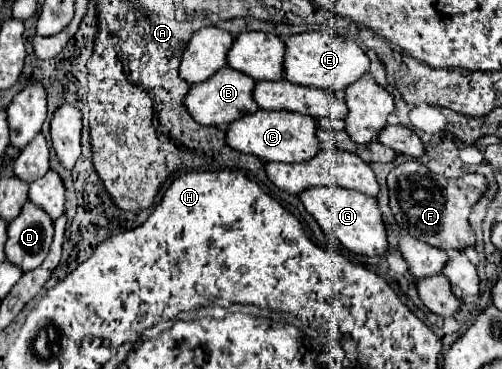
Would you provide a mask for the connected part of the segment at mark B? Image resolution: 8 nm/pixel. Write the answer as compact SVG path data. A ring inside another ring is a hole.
M226 65L220 71L216 71L210 79L190 85L190 89L184 97L184 107L188 109L188 113L192 115L192 119L196 123L228 129L230 121L242 117L244 113L254 113L258 109L258 105L252 99L252 87L254 87L254 81L248 75L238 73L236 69Z

